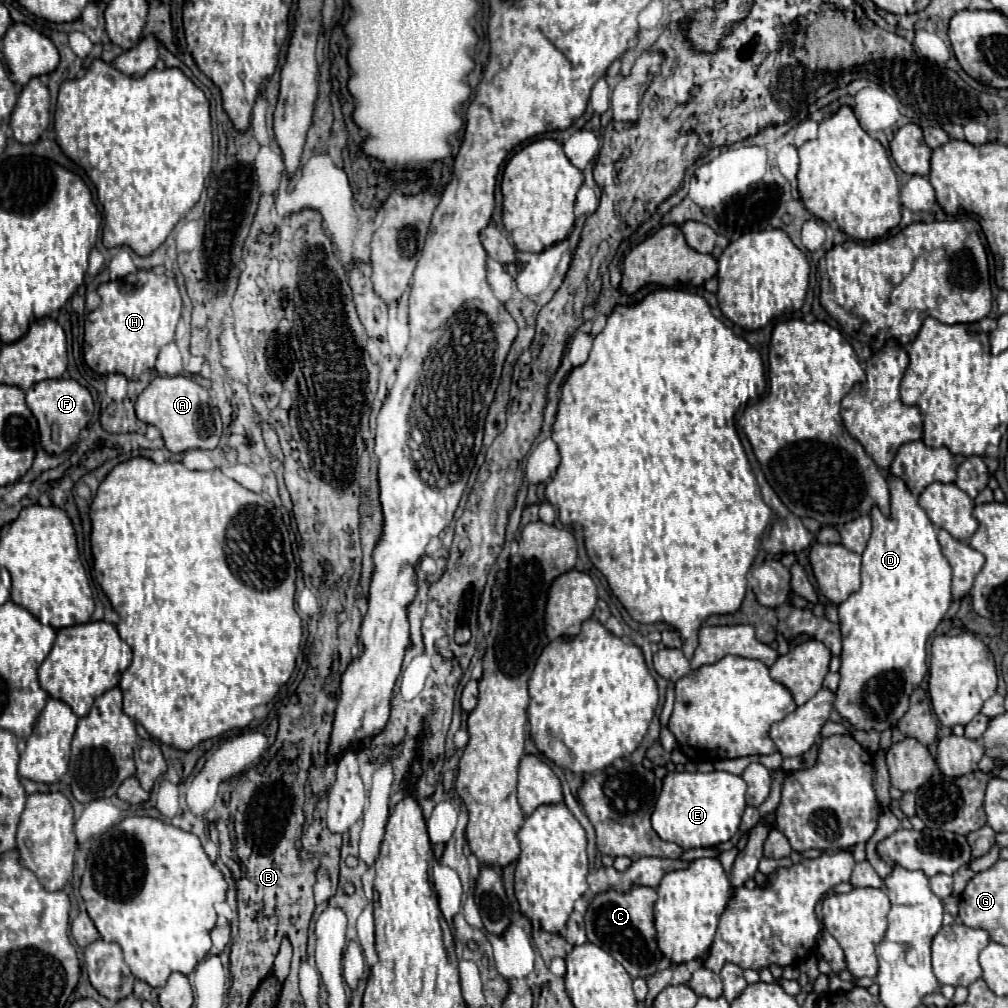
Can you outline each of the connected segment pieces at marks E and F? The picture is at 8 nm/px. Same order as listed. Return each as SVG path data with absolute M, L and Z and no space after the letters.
M669 772L663 778L663 790L651 816L653 830L667 842L687 848L709 848L729 842L739 832L745 810L747 784L741 776L729 772Z
M73 378L37 382L25 394L27 394L27 406L31 408L33 416L39 422L39 434L41 434L43 448L49 454L65 452L77 440L81 428L85 428L93 416L91 392Z

